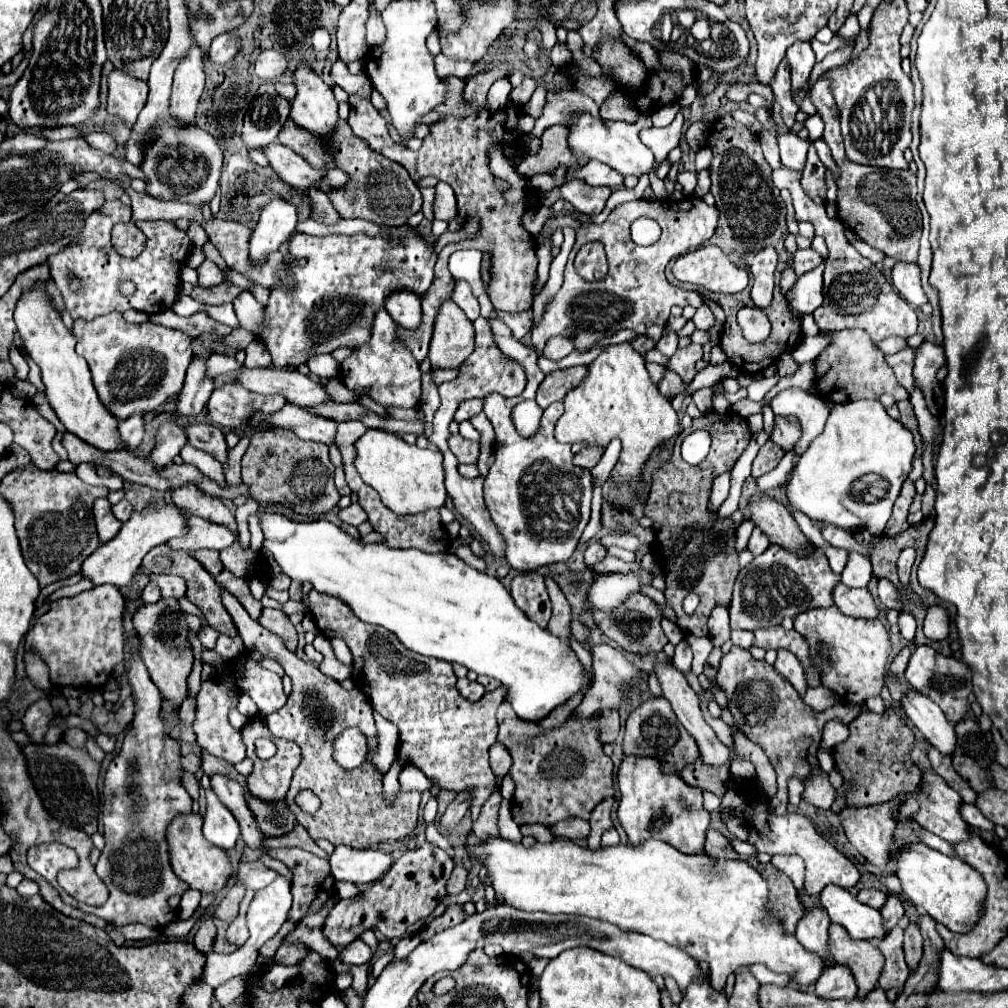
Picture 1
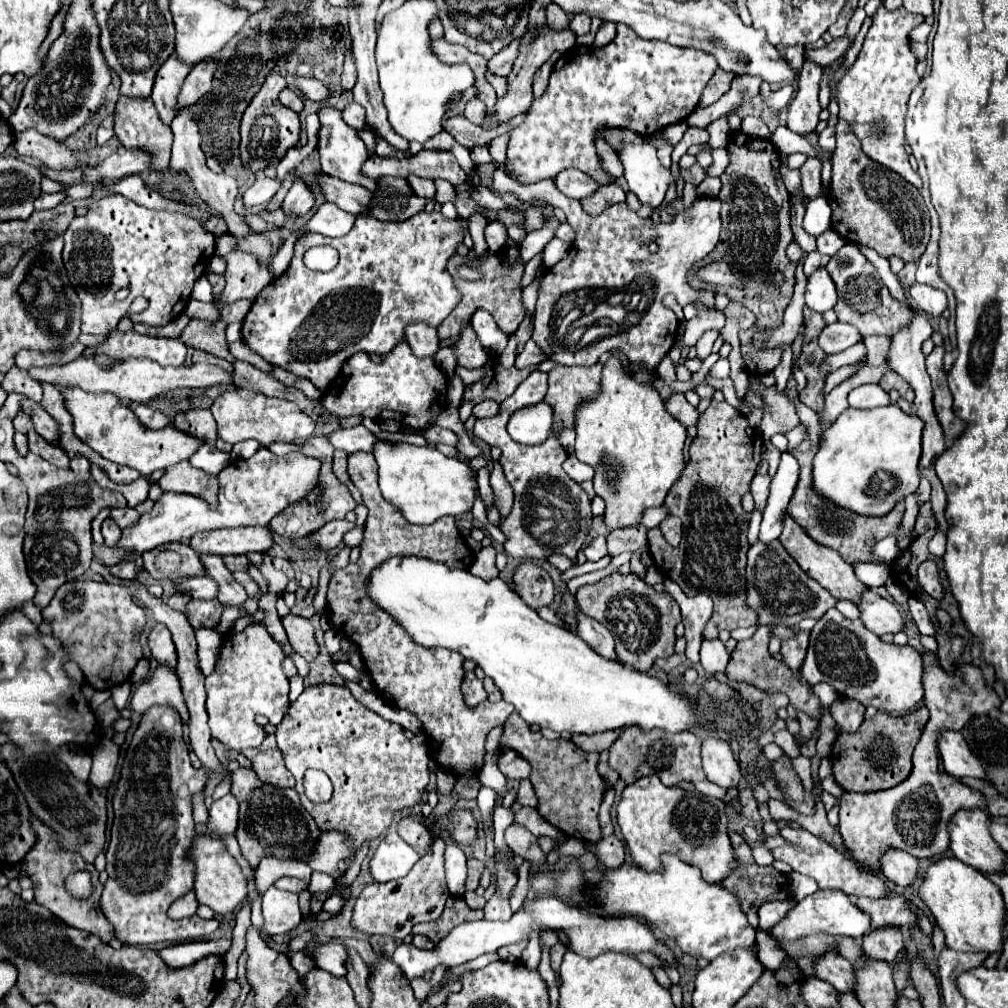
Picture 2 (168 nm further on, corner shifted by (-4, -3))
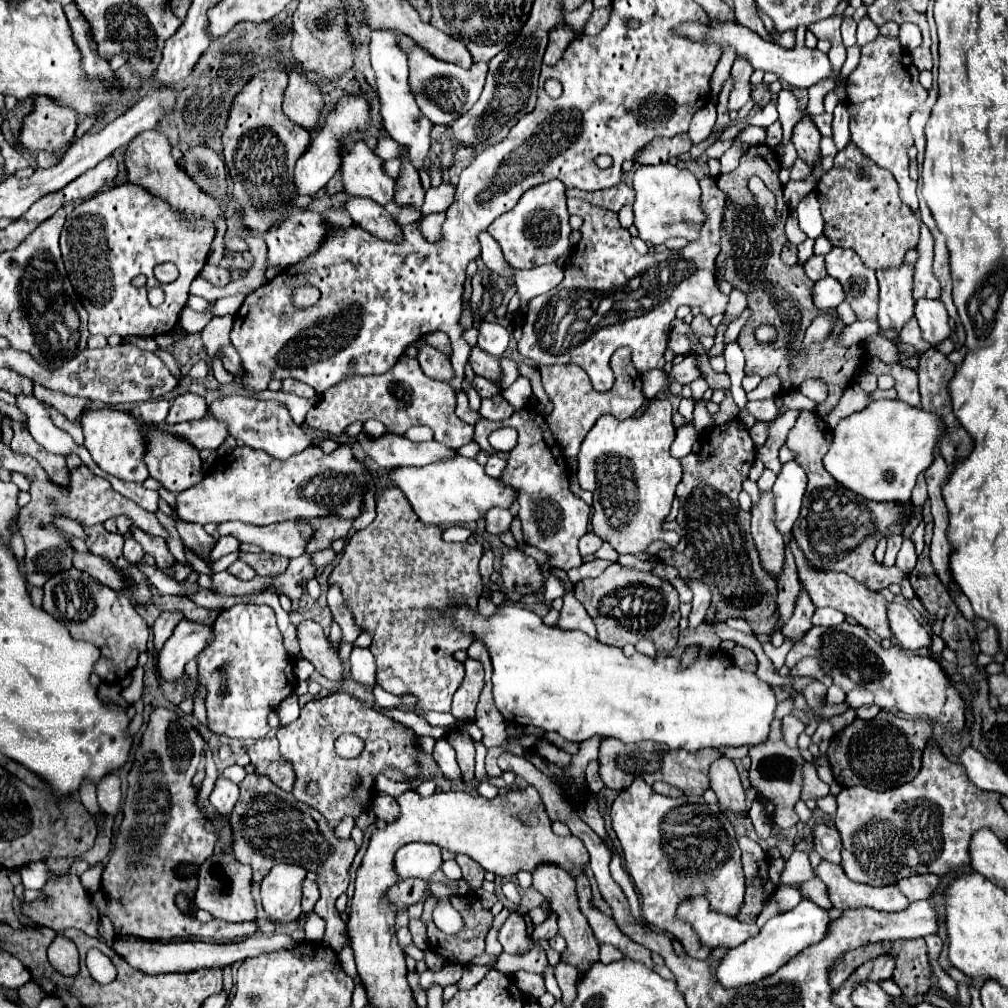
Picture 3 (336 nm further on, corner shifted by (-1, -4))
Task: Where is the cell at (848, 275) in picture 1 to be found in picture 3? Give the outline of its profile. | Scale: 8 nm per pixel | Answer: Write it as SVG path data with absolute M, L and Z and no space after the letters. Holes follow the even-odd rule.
M834 247L826 255L828 275L840 281L846 293L846 303L854 309L860 321L876 319L878 315L878 281L876 271L868 269L852 249Z

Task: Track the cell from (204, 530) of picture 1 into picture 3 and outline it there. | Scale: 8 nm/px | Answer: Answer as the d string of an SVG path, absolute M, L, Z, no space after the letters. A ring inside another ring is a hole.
M232 521L232 523L220 523L218 533L220 537L232 535L240 543L258 545L266 553L294 559L304 553L304 547L306 547L308 537L312 535L312 529L308 523L296 523L296 521L272 523L266 527Z

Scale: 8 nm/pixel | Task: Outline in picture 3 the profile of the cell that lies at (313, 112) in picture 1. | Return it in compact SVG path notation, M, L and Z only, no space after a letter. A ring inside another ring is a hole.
M364 141L344 143L340 149L342 187L348 195L370 197L386 205L394 197L394 179L382 171L382 161Z

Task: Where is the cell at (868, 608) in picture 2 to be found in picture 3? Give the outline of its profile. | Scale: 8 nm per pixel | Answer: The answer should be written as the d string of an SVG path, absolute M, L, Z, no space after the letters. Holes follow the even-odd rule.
M888 603L886 609L892 635L902 649L920 649L932 643L932 633L918 621L918 617L902 603Z

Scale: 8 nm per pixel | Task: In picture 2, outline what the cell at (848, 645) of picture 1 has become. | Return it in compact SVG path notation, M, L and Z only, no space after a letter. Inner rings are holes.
M837 608L827 610L811 630L807 656L799 674L809 684L827 682L841 696L875 706L887 714L913 712L923 700L923 656L913 646L885 644L861 620L849 620Z

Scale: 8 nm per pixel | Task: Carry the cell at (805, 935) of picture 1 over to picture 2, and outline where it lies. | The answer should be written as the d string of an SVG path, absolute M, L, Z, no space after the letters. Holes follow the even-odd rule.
M827 952L827 956L817 958L815 972L817 972L817 978L827 980L839 992L853 992L855 990L855 972L853 972L851 962L835 952Z

